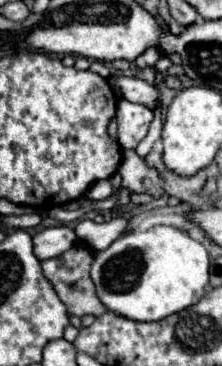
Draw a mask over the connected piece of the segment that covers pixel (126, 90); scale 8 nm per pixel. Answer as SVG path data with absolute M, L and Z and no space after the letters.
M110 76L108 82L114 88L120 88L120 92L126 100L136 102L136 104L146 104L148 108L156 106L158 90L152 84L148 84L146 80L136 78L136 76Z

